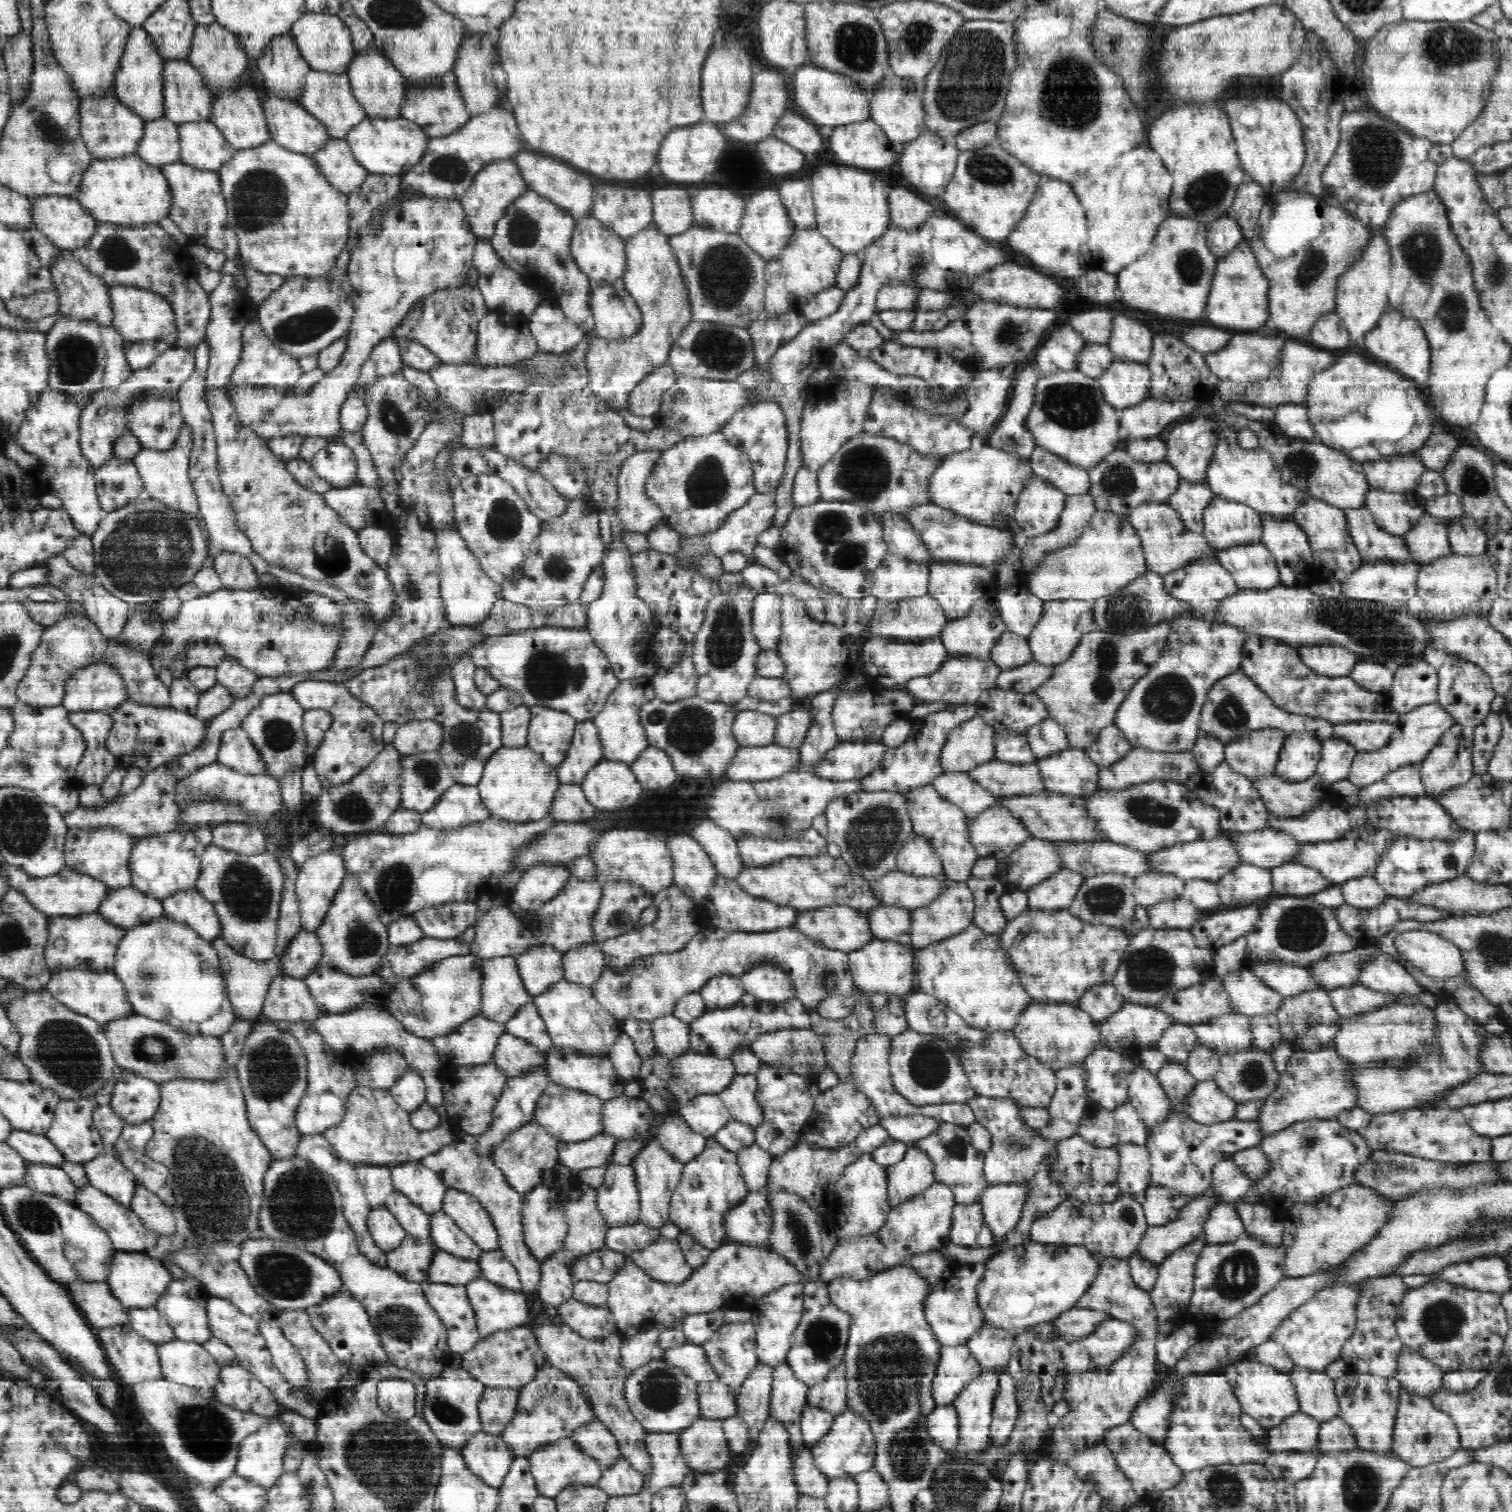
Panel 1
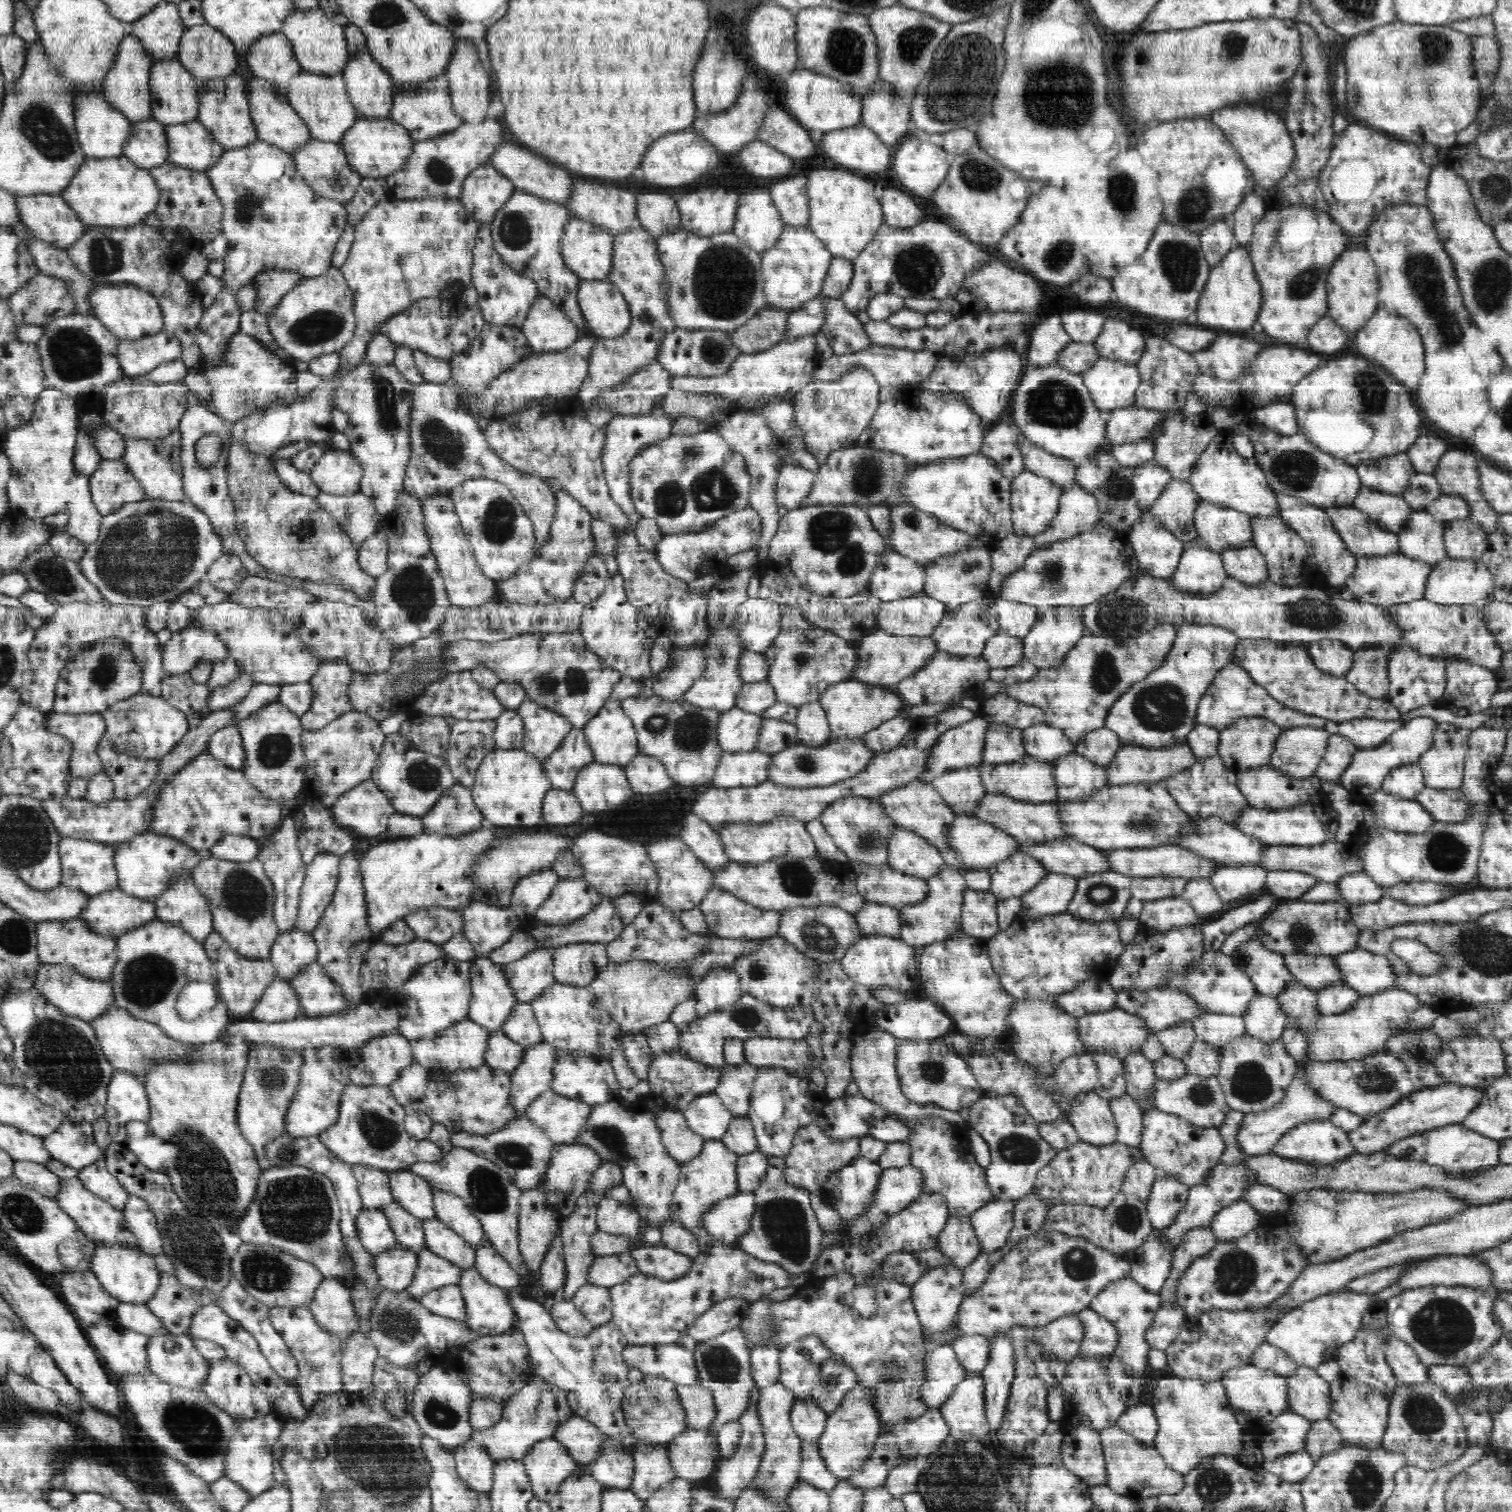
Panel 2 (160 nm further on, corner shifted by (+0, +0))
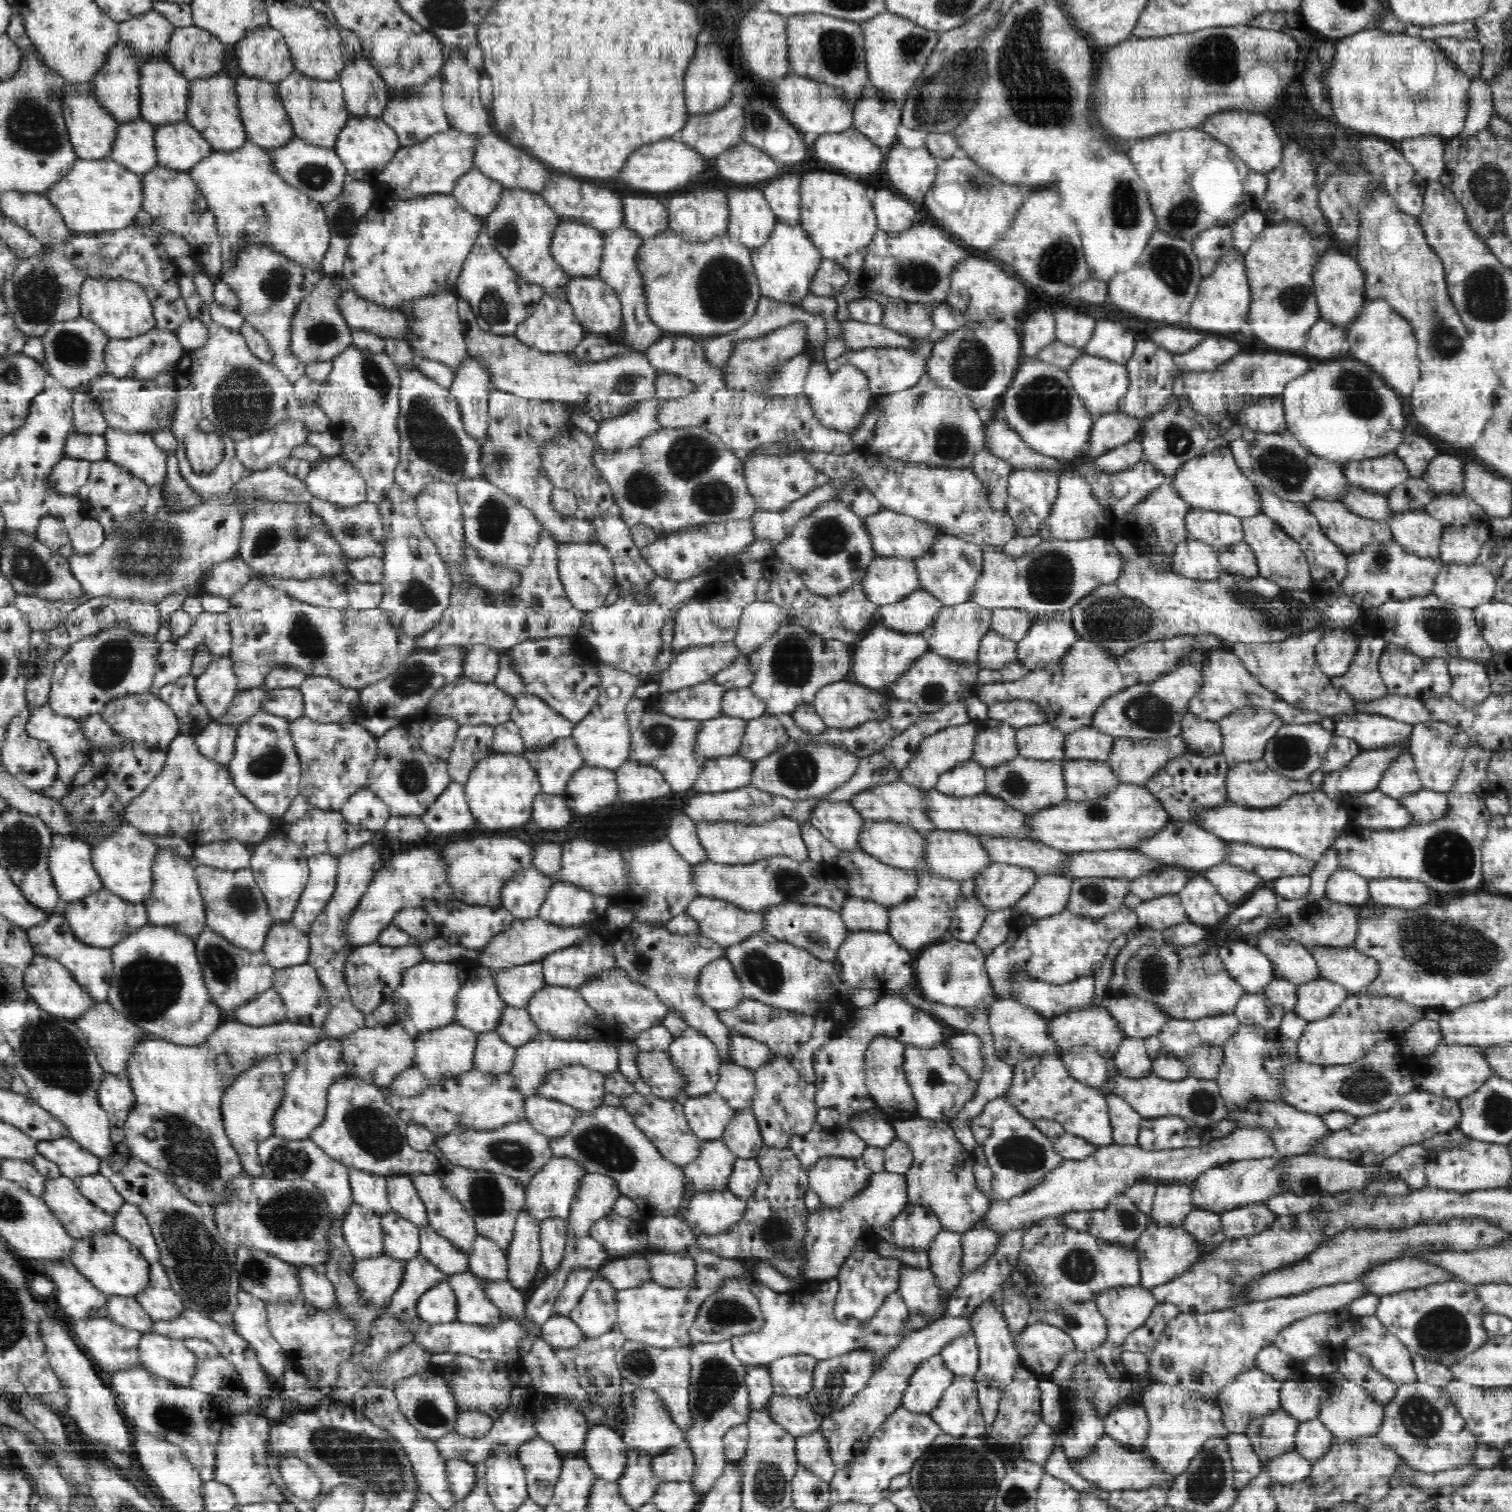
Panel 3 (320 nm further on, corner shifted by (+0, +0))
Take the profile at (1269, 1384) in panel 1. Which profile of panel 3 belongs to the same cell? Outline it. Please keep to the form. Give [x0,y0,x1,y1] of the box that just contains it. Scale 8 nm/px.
[1215,1366,1282,1434]

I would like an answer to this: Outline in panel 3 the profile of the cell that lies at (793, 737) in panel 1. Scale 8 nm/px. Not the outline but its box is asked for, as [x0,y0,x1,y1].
[737,714,789,762]

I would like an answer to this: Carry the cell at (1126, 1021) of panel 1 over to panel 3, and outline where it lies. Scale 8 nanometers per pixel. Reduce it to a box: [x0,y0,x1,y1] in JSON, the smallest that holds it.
[1048,1006,1126,1060]

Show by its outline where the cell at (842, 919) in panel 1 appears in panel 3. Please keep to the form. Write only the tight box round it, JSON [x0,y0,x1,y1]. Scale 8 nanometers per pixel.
[763,903,850,962]

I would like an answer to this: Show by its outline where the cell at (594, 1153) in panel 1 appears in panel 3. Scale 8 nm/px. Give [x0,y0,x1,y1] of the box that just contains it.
[525,1156,585,1221]

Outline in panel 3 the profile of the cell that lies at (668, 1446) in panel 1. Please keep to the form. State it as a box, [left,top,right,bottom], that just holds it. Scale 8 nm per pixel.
[617,1449,661,1511]

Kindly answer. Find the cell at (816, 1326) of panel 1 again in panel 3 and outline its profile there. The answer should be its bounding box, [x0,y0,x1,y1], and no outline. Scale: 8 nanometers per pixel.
[769,1354,818,1397]

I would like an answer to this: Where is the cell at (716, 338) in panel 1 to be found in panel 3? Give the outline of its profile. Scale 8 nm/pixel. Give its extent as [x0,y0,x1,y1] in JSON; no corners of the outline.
[644,336,856,455]

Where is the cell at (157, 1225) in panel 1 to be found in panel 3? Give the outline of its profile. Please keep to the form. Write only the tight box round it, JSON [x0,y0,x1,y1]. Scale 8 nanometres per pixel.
[114,1203,160,1264]

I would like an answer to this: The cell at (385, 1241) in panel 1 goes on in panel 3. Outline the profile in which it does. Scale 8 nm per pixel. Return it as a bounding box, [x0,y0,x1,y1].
[341,1203,384,1259]

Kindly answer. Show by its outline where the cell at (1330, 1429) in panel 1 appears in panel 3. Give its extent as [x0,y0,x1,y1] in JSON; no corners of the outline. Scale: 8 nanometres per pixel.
[1294,1418,1334,1461]

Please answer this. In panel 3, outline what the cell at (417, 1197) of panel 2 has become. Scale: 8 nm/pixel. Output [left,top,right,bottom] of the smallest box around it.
[387,1175,429,1229]

